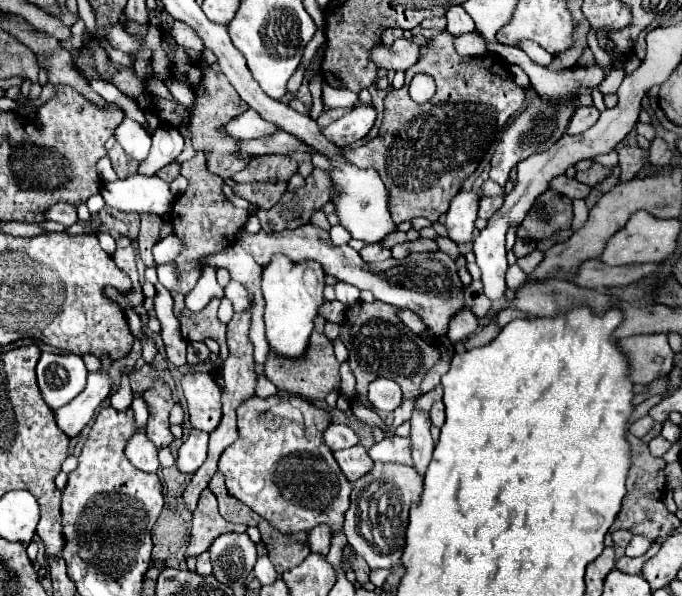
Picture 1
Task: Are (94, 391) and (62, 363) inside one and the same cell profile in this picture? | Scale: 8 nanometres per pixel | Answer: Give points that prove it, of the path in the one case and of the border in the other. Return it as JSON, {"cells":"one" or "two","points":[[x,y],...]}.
{"cells":"two","points":[[54,411],[59,410],[59,408],[62,408],[63,406],[65,406],[65,404],[70,404],[85,389],[88,372]]}

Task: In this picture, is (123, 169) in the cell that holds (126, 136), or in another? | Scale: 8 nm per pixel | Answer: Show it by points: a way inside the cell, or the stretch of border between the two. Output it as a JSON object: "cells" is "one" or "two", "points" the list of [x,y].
{"cells":"two","points":[[117,143],[119,143],[123,147],[125,154],[127,154],[129,158],[133,158],[133,160],[136,160],[140,163]]}

